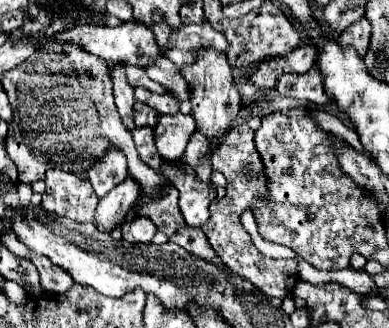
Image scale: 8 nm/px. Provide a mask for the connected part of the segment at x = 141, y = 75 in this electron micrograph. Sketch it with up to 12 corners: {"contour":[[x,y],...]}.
{"contour":[[126,66],[132,86],[144,86],[152,92],[166,94],[162,84],[150,80],[138,66]]}

